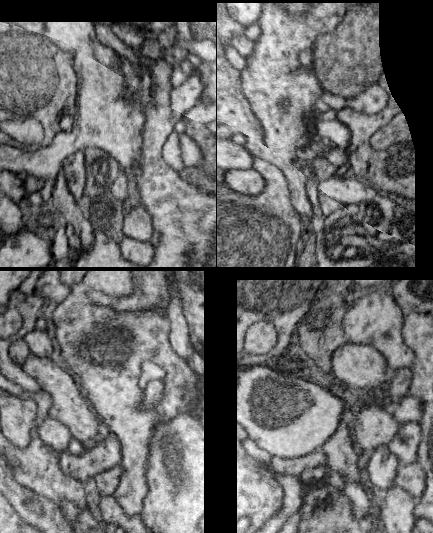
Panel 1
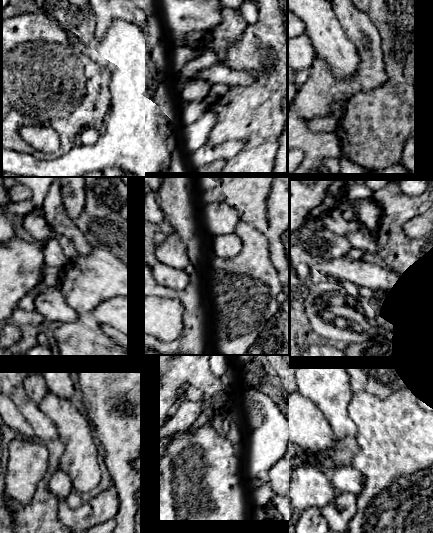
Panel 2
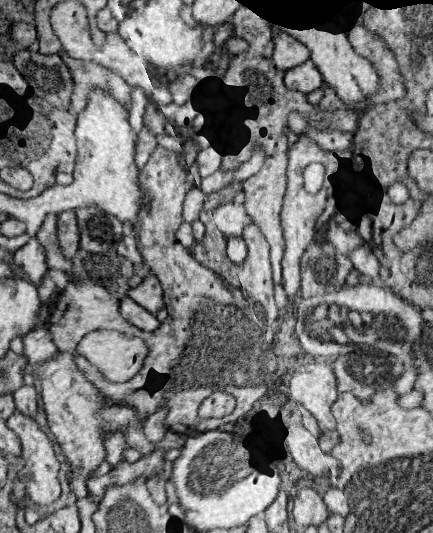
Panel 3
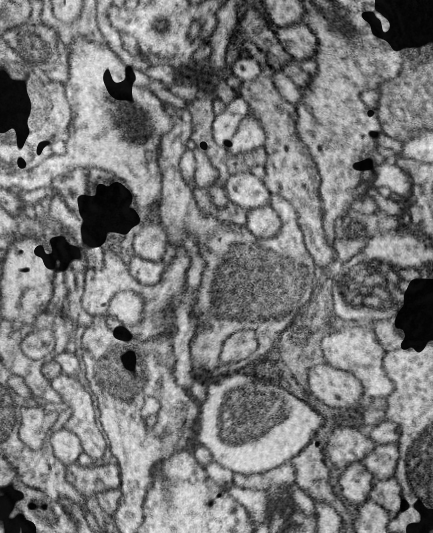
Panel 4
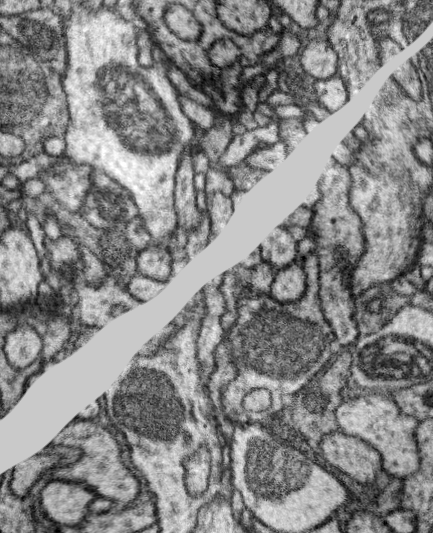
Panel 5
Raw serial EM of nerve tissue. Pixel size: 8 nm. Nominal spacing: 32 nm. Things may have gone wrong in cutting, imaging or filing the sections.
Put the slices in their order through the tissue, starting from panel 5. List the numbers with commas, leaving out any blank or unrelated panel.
5, 4, 1, 2, 3

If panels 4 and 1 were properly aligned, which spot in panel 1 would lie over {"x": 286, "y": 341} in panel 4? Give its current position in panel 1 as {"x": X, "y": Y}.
{"x": 304, "y": 329}

